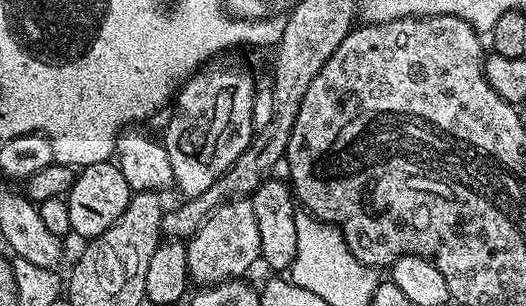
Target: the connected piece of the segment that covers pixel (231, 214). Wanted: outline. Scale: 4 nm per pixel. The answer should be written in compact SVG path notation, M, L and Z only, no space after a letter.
M233 198L212 211L206 222L187 241L188 275L196 286L221 284L223 280L243 277L252 268L252 263L260 260L258 242L258 218L254 218L251 199Z

